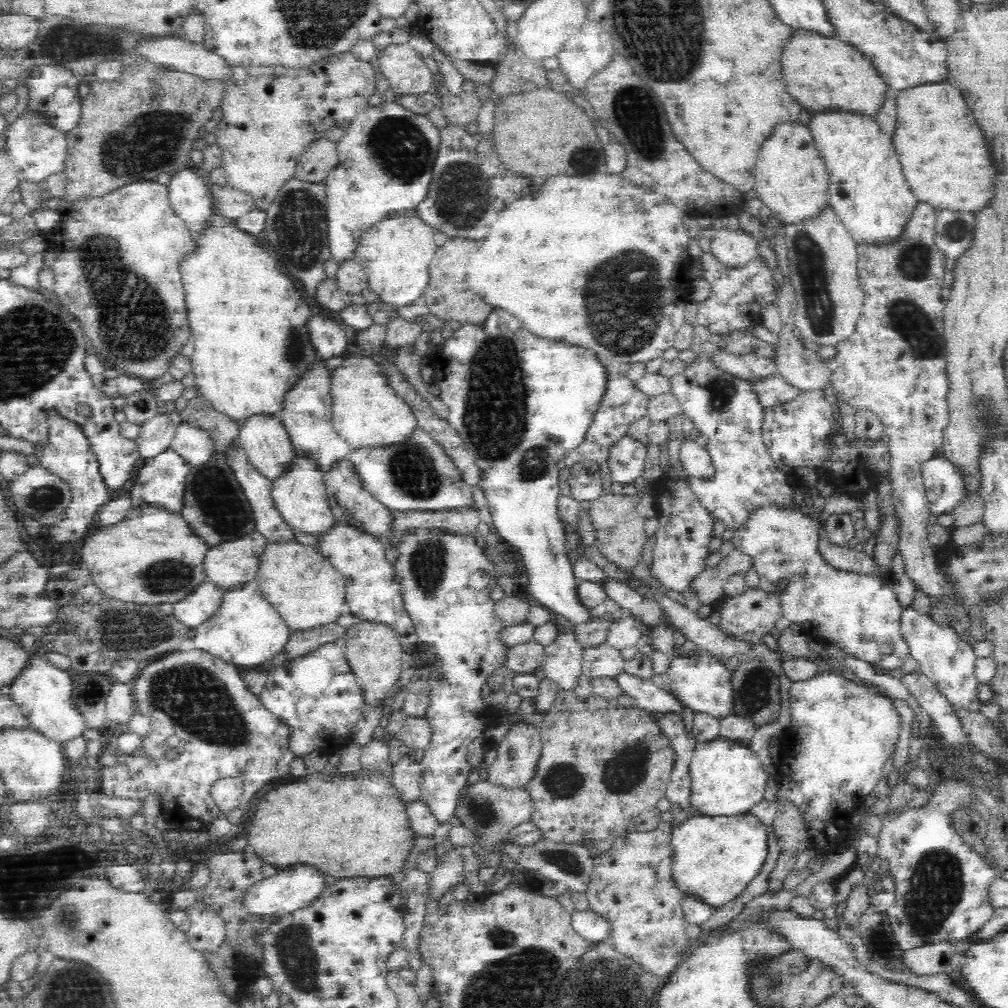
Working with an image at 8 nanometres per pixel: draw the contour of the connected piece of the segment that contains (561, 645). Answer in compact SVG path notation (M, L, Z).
M562 624L562 631L556 642L545 647L545 659L538 674L546 676L558 684L558 690L574 689L583 674L583 650L576 641L572 626Z

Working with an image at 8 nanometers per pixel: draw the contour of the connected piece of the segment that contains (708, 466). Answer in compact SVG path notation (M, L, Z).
M686 440L682 443L679 463L683 466L687 478L710 480L716 476L716 467L707 447L704 448L695 441Z

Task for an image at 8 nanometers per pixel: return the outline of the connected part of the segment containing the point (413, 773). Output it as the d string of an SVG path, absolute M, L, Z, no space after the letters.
M412 754L402 756L392 768L391 782L400 795L400 800L411 803L420 799L422 767L414 761Z

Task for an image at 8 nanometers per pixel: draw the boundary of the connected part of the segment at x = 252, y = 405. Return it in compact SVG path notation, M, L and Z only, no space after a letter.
M214 214L211 218L211 230L206 235L196 236L199 248L195 250L194 255L187 256L184 259L184 268L180 268L182 272L182 280L184 280L184 288L186 288L186 306L188 306L188 326L193 337L195 351L191 356L193 364L193 373L195 374L195 388L198 396L208 401L208 407L212 407L214 411L221 415L228 416L232 422L238 423L239 426L246 423L248 419L256 415L278 415L284 408L284 398L288 391L291 391L296 383L299 383L311 371L311 368L320 362L315 346L311 343L308 321L312 318L312 310L310 310L309 298L297 291L294 284L286 275L284 275L278 266L276 260L273 259L265 247L256 243L256 238L246 234L235 225L235 221L227 219L220 214Z

